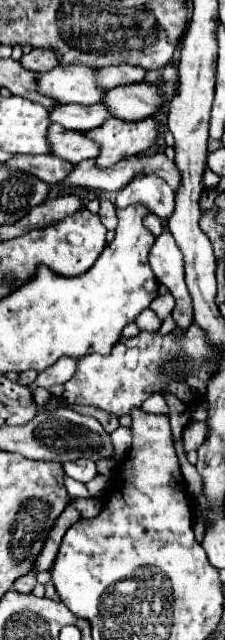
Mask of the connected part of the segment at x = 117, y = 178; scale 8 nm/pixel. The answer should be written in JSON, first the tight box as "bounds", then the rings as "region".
{"bounds":[58,153,180,191],"region":[[[156,153],[156,155],[136,155],[136,157],[126,157],[126,159],[120,159],[116,165],[108,167],[108,169],[96,169],[92,161],[80,161],[74,165],[74,169],[66,175],[64,181],[60,181],[58,185],[62,187],[84,187],[84,189],[104,189],[104,191],[120,191],[124,185],[128,185],[134,175],[146,175],[146,173],[156,173],[160,175],[162,179],[166,179],[166,183],[172,187],[172,189],[178,189],[180,185],[180,169],[178,165],[168,159],[164,153]]]}

